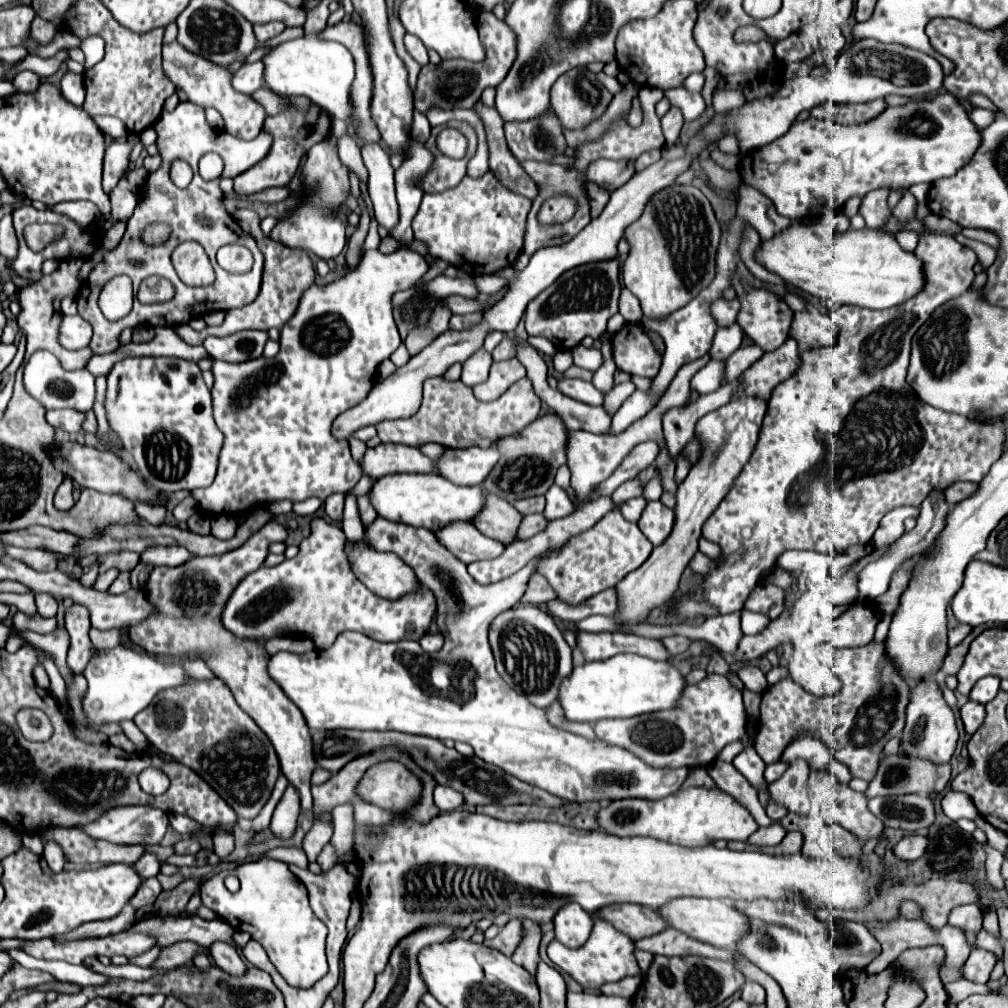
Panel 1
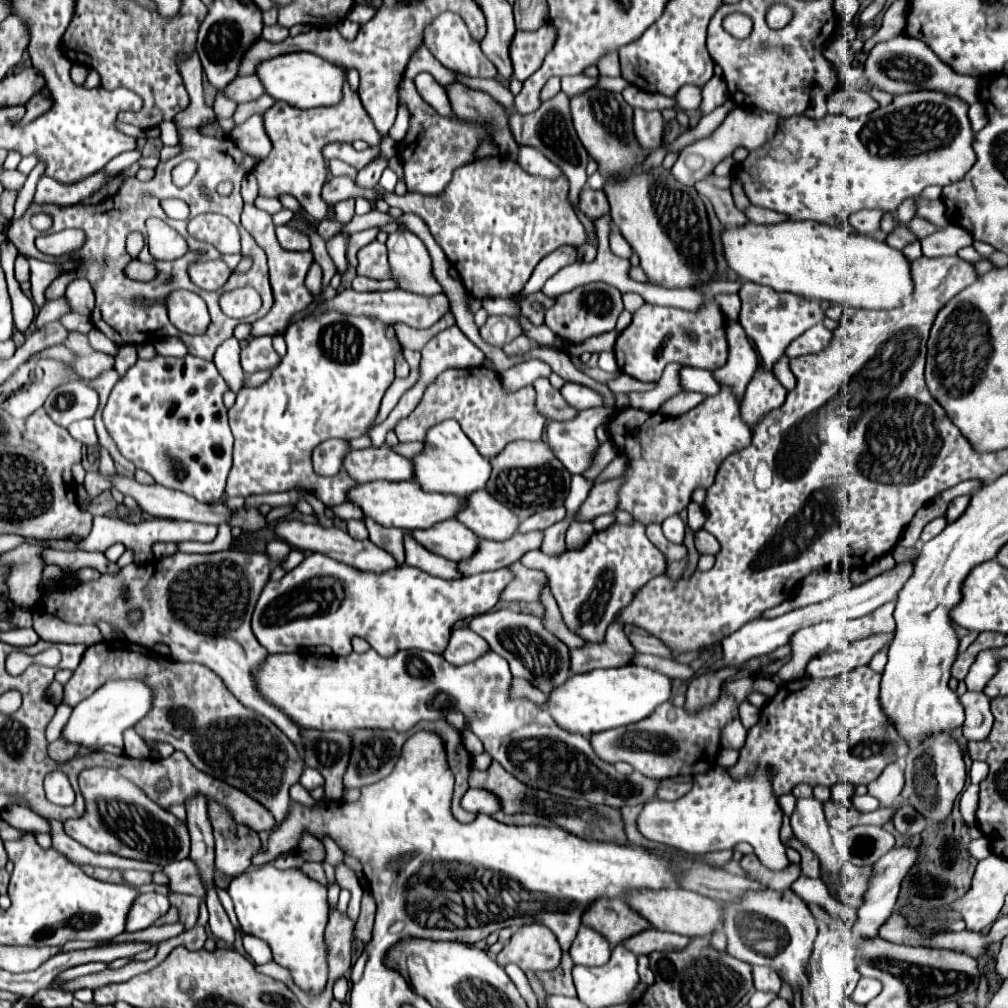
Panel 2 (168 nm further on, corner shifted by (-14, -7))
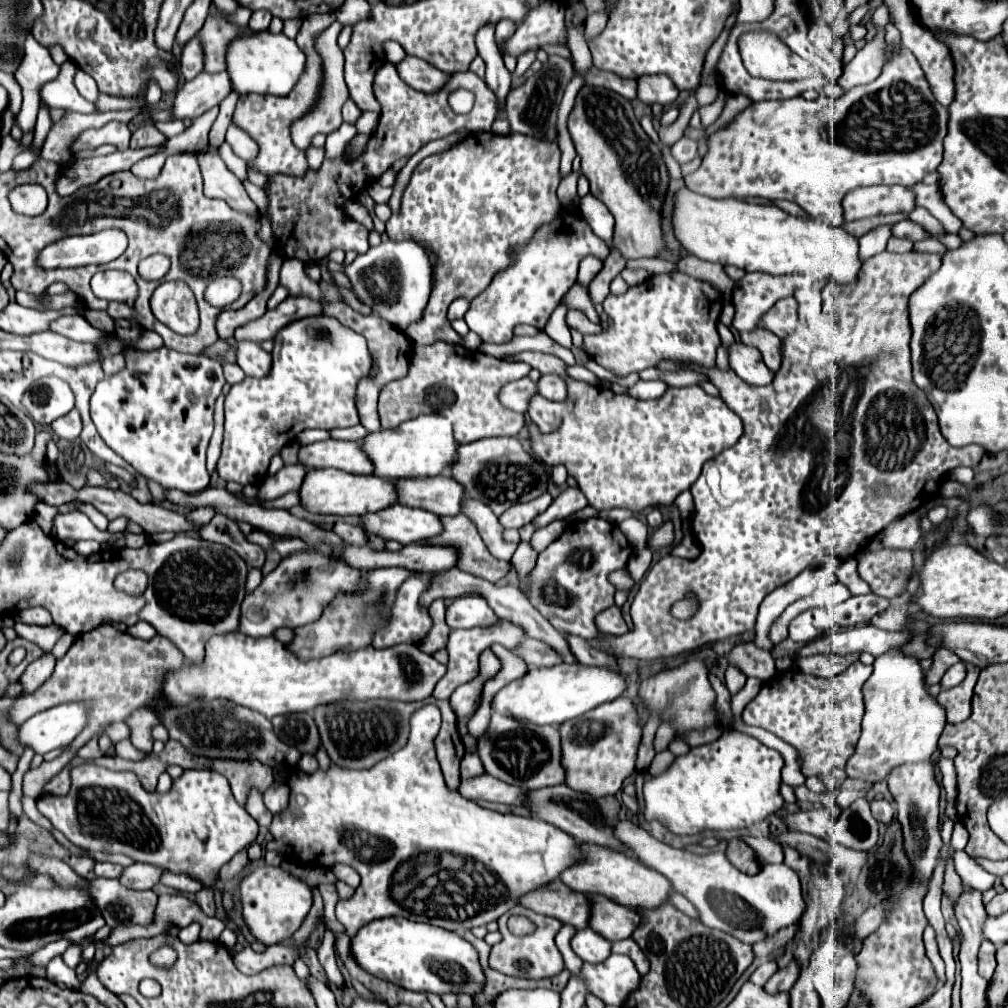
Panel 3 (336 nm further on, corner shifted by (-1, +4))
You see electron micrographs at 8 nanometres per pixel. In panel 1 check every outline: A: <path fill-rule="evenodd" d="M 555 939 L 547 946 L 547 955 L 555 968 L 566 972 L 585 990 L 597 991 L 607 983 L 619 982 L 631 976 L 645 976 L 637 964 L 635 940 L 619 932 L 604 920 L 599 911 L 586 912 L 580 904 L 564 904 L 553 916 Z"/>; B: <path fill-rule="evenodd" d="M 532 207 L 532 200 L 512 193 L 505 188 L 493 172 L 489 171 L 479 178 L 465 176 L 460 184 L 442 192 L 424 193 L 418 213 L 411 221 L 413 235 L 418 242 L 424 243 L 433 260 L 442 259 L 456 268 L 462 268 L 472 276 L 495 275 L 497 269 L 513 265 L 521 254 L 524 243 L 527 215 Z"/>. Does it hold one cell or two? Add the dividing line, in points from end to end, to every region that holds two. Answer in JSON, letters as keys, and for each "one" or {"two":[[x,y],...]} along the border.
{"A":{"two":[[591,913],[592,927],[583,944],[577,947],[570,947],[555,939]]},"B":"one"}

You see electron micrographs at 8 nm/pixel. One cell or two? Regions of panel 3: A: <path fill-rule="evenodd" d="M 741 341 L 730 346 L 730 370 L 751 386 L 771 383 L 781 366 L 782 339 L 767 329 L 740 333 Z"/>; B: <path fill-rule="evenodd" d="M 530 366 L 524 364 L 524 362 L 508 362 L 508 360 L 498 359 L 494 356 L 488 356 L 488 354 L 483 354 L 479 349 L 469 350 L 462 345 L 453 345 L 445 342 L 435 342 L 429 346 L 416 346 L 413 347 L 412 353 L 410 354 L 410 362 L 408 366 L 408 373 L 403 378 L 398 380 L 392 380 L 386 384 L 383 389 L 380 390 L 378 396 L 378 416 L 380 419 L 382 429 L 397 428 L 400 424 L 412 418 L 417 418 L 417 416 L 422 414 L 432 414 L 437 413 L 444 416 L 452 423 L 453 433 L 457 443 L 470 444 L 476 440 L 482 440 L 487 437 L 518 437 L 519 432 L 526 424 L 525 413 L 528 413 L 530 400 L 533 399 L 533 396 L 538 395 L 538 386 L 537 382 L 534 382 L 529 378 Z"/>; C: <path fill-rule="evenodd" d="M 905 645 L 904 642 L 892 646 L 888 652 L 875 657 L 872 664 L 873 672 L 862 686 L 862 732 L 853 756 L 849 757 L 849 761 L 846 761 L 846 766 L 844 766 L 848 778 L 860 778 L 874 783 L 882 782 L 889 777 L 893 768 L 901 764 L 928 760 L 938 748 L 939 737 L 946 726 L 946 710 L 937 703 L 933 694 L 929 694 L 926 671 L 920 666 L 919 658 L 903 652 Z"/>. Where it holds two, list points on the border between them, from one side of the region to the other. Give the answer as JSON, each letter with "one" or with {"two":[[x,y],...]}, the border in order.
{"A":{"two":[[740,342],[753,346],[760,354],[762,361],[774,373]]},"B":{"two":[[526,376],[507,382],[499,390],[499,400],[505,406],[519,411],[523,415]]},"C":"one"}

